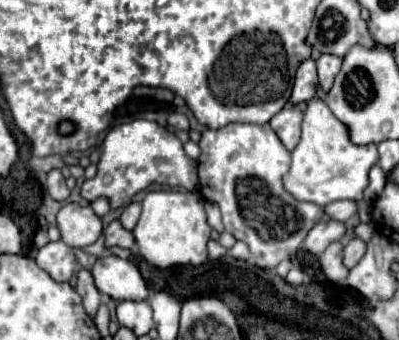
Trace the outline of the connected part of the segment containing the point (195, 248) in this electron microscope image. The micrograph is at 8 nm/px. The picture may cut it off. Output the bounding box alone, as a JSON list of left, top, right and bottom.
[134,191,210,269]

